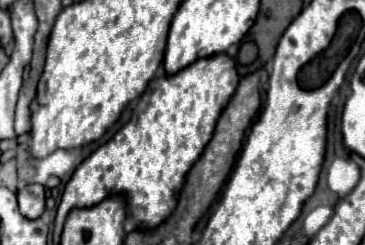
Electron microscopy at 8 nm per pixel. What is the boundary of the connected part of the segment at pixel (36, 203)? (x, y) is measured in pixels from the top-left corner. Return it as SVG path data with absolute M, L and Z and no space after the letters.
M28 183L22 189L18 189L16 197L18 197L20 213L24 213L24 217L28 217L28 219L38 219L46 209L46 205L44 205L44 185Z

